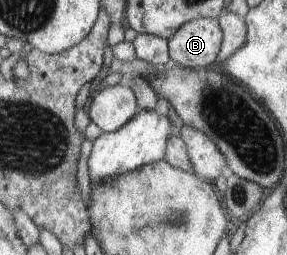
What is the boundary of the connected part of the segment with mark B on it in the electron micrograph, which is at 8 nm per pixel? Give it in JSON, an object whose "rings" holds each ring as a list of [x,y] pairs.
{"rings":[[[217,19],[190,20],[168,39],[170,63],[188,69],[214,66],[220,47],[221,28]]]}

